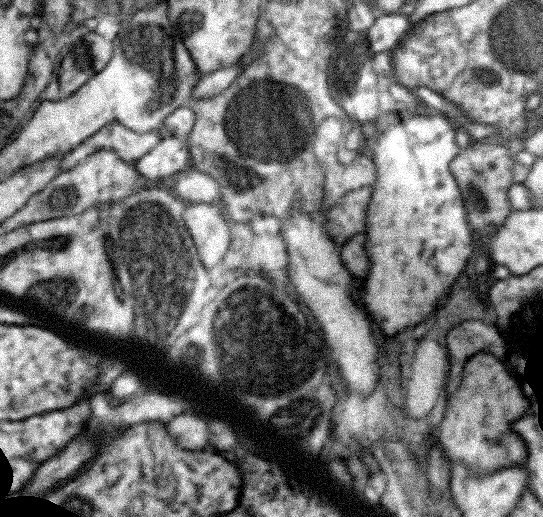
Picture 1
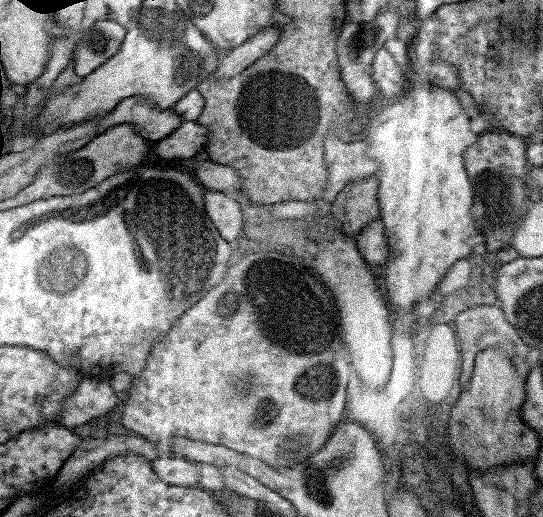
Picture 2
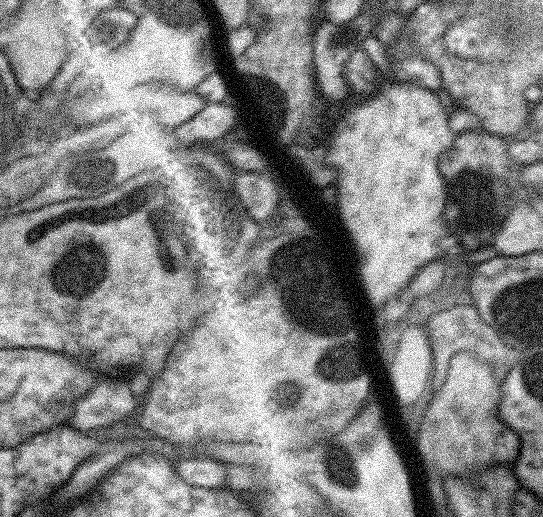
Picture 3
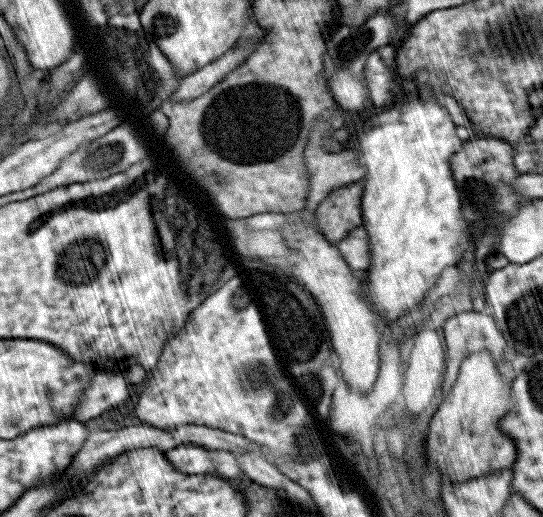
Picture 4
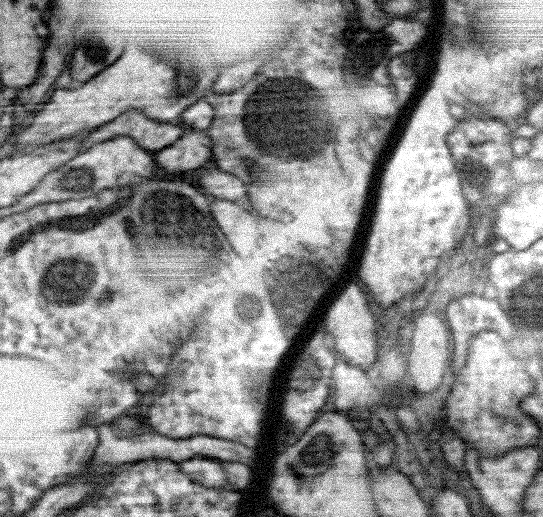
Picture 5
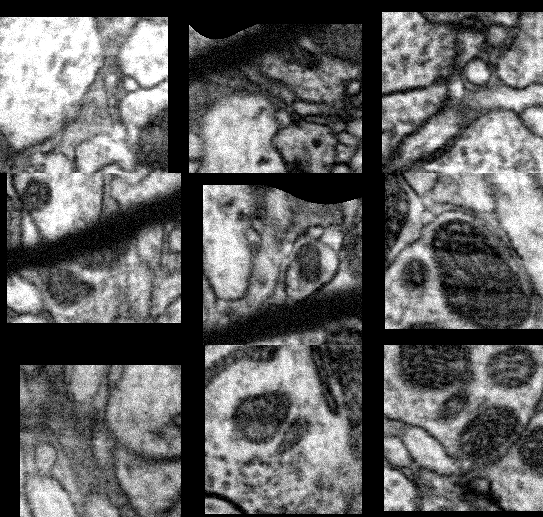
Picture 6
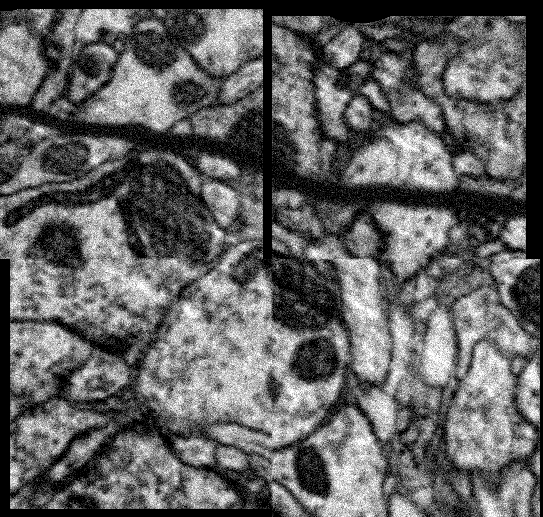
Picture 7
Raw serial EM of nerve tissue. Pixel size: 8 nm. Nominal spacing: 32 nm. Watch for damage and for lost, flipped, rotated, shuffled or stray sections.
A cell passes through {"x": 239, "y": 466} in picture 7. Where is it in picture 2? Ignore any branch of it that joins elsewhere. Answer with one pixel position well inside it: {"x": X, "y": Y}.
{"x": 209, "y": 477}

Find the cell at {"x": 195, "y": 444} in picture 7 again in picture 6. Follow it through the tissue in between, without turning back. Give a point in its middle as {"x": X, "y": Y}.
{"x": 542, "y": 123}

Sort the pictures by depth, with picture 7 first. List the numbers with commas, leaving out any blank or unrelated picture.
7, 3, 2, 4, 5, 1, 6

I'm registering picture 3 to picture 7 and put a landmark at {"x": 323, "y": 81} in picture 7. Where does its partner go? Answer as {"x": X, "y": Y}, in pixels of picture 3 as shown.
{"x": 321, "y": 38}

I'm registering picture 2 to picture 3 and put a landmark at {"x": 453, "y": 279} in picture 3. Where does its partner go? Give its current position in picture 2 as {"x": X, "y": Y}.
{"x": 479, "y": 278}

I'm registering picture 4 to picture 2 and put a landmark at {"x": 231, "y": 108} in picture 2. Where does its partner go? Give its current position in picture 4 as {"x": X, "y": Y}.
{"x": 197, "y": 127}

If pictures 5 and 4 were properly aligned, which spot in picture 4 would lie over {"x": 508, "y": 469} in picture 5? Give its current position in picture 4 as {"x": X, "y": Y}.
{"x": 480, "y": 490}

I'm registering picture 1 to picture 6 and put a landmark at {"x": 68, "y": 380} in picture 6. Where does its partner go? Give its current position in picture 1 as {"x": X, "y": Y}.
{"x": 405, "y": 392}

